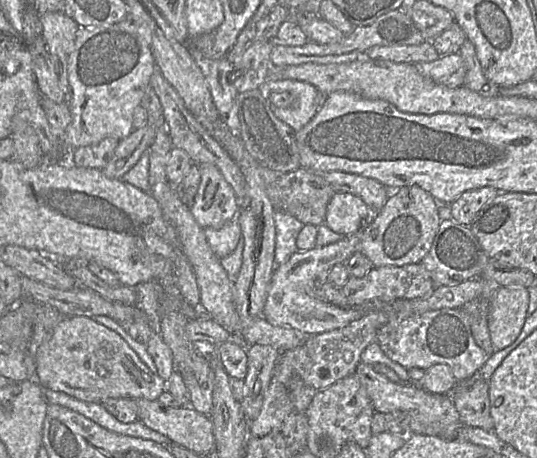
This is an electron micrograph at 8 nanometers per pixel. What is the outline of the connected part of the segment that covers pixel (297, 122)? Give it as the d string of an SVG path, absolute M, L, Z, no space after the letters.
M267 79L261 86L266 96L272 92L287 92L294 97L293 104L288 108L271 105L274 115L286 123L293 131L301 130L319 110L323 96L310 83L293 79Z

